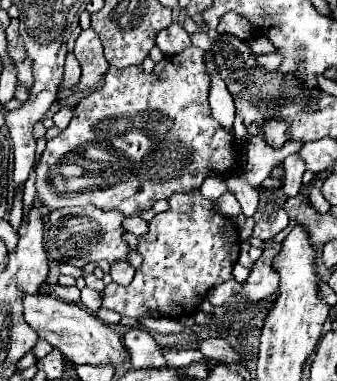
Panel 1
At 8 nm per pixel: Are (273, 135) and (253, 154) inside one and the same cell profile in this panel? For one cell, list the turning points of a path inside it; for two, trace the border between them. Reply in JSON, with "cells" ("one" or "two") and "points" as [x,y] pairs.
{"cells":"two","points":[[263,137],[264,142],[266,142],[266,144],[268,144],[268,146],[272,147],[273,149],[282,148],[282,146],[285,146],[291,139]]}

